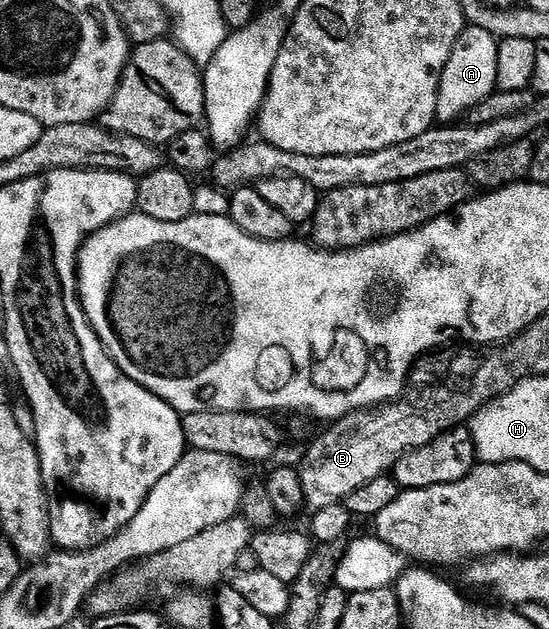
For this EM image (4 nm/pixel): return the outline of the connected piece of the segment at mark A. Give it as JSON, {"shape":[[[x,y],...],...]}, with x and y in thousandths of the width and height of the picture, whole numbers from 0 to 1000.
{"shape":[[[854,40],[838,56],[821,81],[821,94],[814,94],[814,107],[807,107],[803,114],[803,130],[796,146],[796,184],[794,191],[803,196],[832,196],[845,183],[860,181],[869,169],[907,146],[905,114],[909,113],[909,81],[905,73],[907,60],[898,57],[894,49],[880,49],[880,43]]]}

